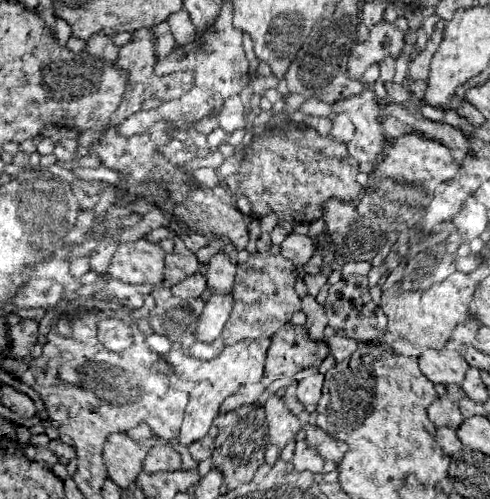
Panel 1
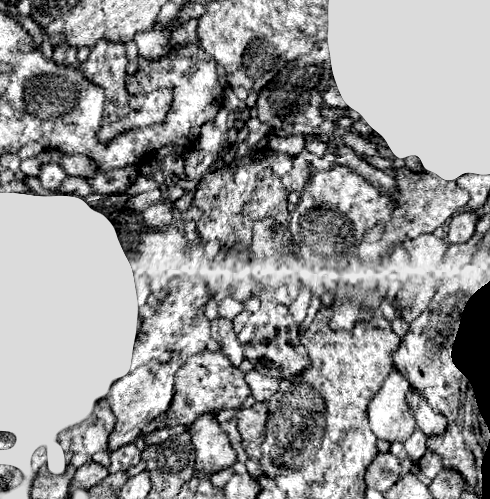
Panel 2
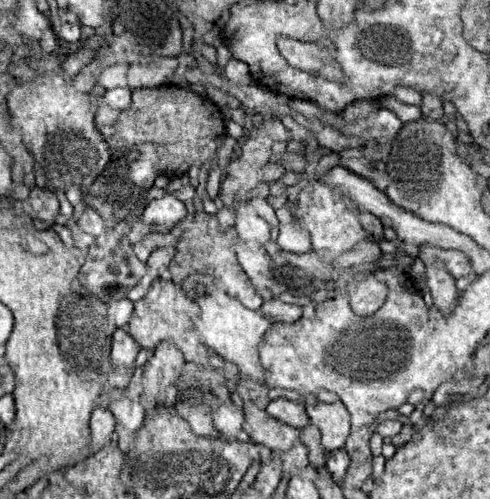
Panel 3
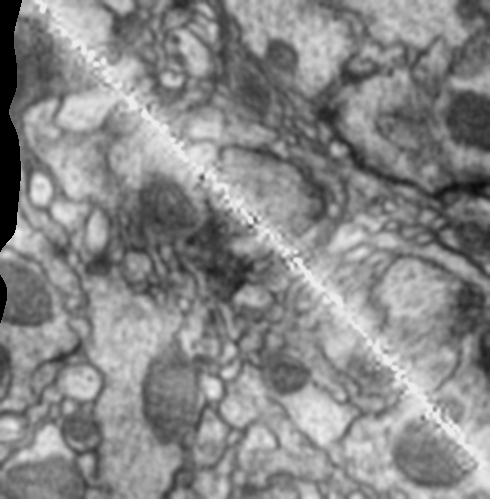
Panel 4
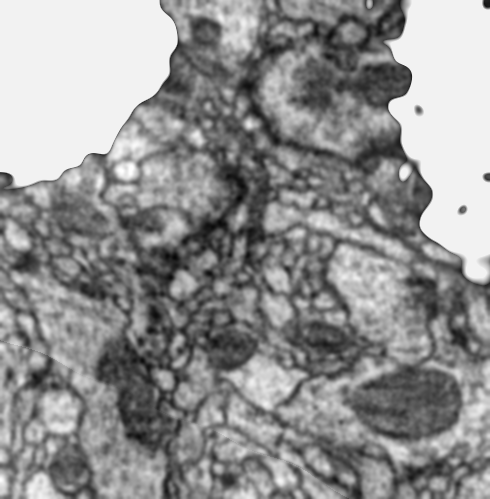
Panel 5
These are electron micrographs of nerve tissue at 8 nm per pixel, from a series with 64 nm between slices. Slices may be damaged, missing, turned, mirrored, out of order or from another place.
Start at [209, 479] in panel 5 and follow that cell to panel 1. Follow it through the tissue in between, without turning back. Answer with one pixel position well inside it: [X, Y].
[304, 459]

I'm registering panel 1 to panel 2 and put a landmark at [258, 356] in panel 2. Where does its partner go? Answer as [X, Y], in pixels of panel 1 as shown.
[335, 321]

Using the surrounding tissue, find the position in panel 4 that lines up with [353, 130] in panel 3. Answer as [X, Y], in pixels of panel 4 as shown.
[451, 213]

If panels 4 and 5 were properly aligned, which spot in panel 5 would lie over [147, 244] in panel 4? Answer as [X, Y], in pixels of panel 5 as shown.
[73, 251]

